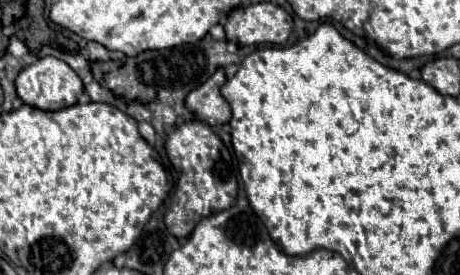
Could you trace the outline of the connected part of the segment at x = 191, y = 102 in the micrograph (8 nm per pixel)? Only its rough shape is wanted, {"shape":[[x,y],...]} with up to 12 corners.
{"shape":[[224,69],[190,91],[186,107],[208,125],[228,123]]}

